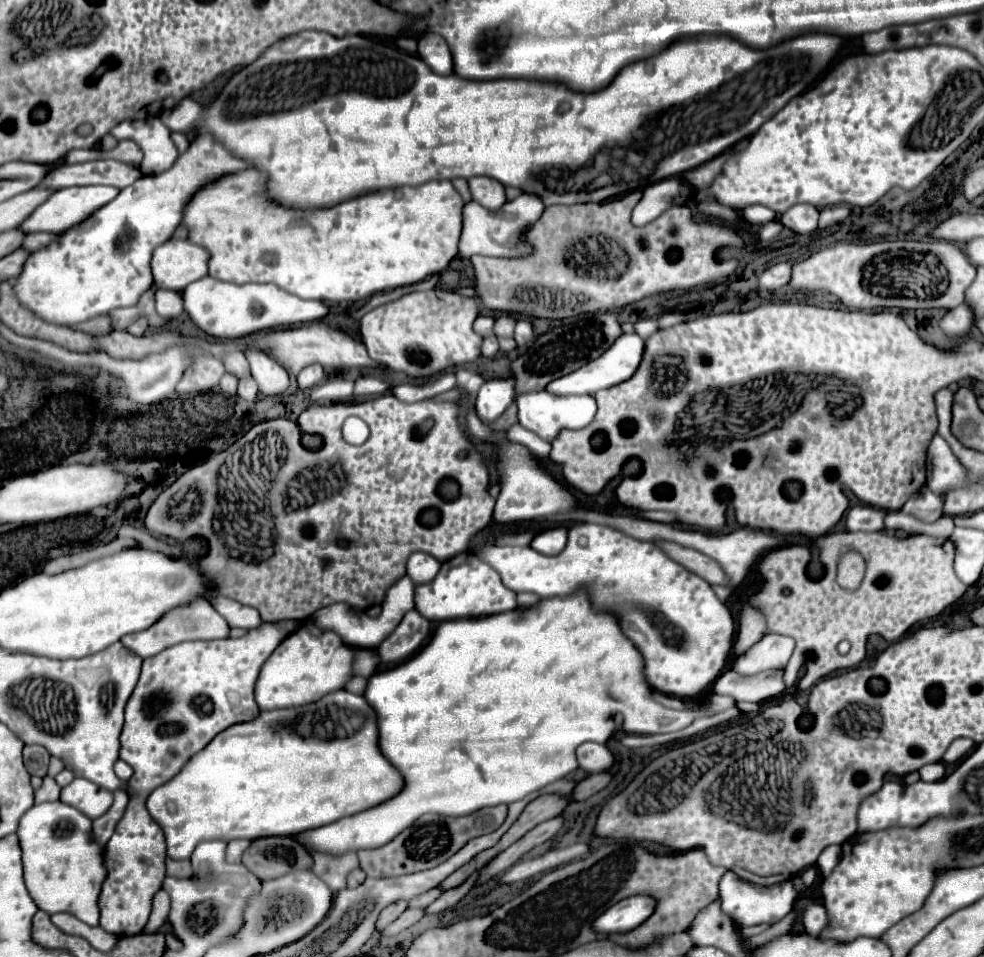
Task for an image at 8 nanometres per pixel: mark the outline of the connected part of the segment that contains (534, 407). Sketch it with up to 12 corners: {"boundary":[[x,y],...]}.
{"boundary":[[547,391],[517,397],[519,423],[549,443],[587,427],[591,395]]}

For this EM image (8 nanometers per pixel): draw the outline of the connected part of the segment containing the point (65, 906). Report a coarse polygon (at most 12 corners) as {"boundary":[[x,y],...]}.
{"boundary":[[61,801],[19,821],[35,905],[99,925],[93,821]]}

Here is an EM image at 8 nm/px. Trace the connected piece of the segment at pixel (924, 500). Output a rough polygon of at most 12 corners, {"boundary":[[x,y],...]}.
{"boundary":[[923,485],[903,511],[925,523],[943,517],[943,499]]}

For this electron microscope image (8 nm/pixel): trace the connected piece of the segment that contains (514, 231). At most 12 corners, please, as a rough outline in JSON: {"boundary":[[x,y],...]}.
{"boundary":[[524,192],[504,217],[465,205],[459,255],[527,257],[545,210]]}

